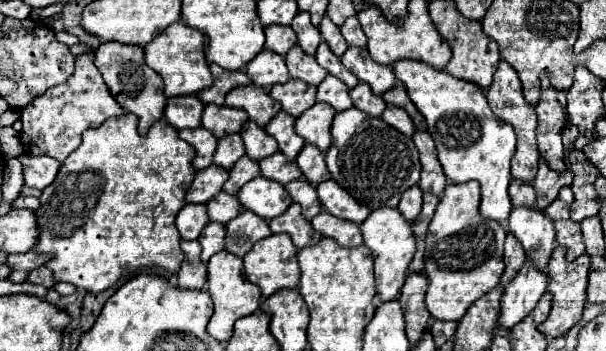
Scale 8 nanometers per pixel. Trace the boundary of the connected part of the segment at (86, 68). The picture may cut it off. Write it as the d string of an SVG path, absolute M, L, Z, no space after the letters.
M93 52L79 56L75 60L75 66L75 74L65 80L65 84L49 88L49 92L21 110L21 142L29 154L45 154L63 162L81 144L83 130L101 126L101 122L105 122L107 118L123 114L123 108L115 102L97 66L93 64Z

